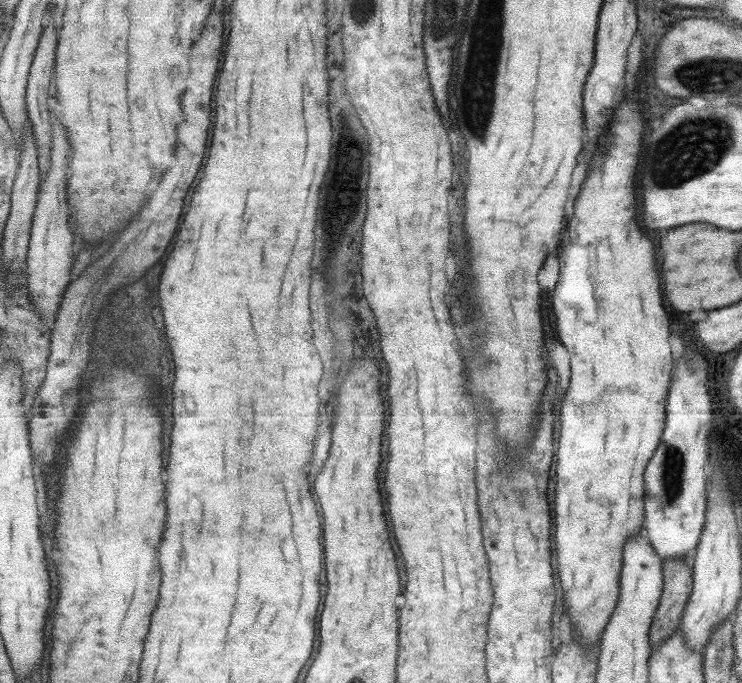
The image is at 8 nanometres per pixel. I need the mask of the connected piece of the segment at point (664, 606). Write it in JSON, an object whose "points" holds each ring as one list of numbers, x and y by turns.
{"points":[[691,559,663,561,663,594,650,627,651,650,658,650,664,640,668,640,680,626,684,607,694,589]]}

